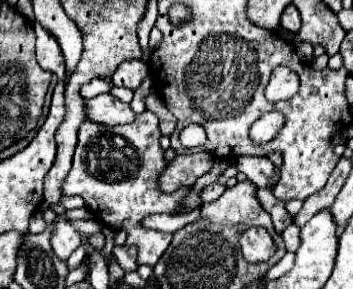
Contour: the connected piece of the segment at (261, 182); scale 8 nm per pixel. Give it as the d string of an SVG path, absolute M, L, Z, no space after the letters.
M246 156L234 160L234 166L248 176L252 184L258 188L272 188L270 186L270 176L274 174L274 164L268 158L256 158L256 156Z

